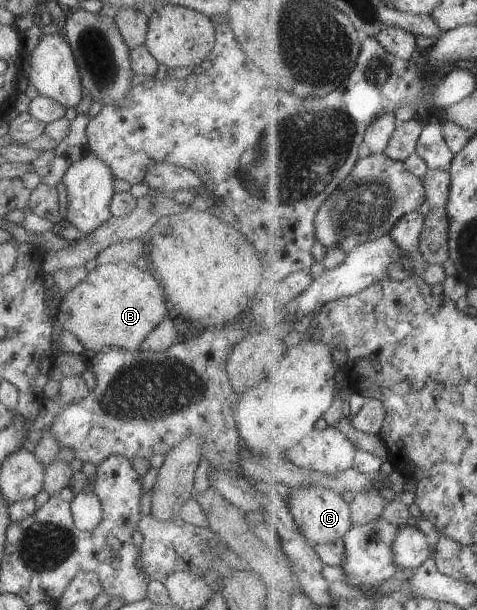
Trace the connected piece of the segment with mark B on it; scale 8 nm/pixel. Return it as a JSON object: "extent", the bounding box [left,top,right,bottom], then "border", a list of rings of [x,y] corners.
{"extent":[54,261,169,353],"border":[[[124,261],[98,264],[87,272],[82,282],[76,283],[62,299],[54,315],[62,329],[76,336],[84,350],[94,353],[103,346],[133,351],[139,348],[146,335],[168,314],[169,304],[165,300],[163,287],[156,282],[149,270],[140,270],[135,265]]]}

